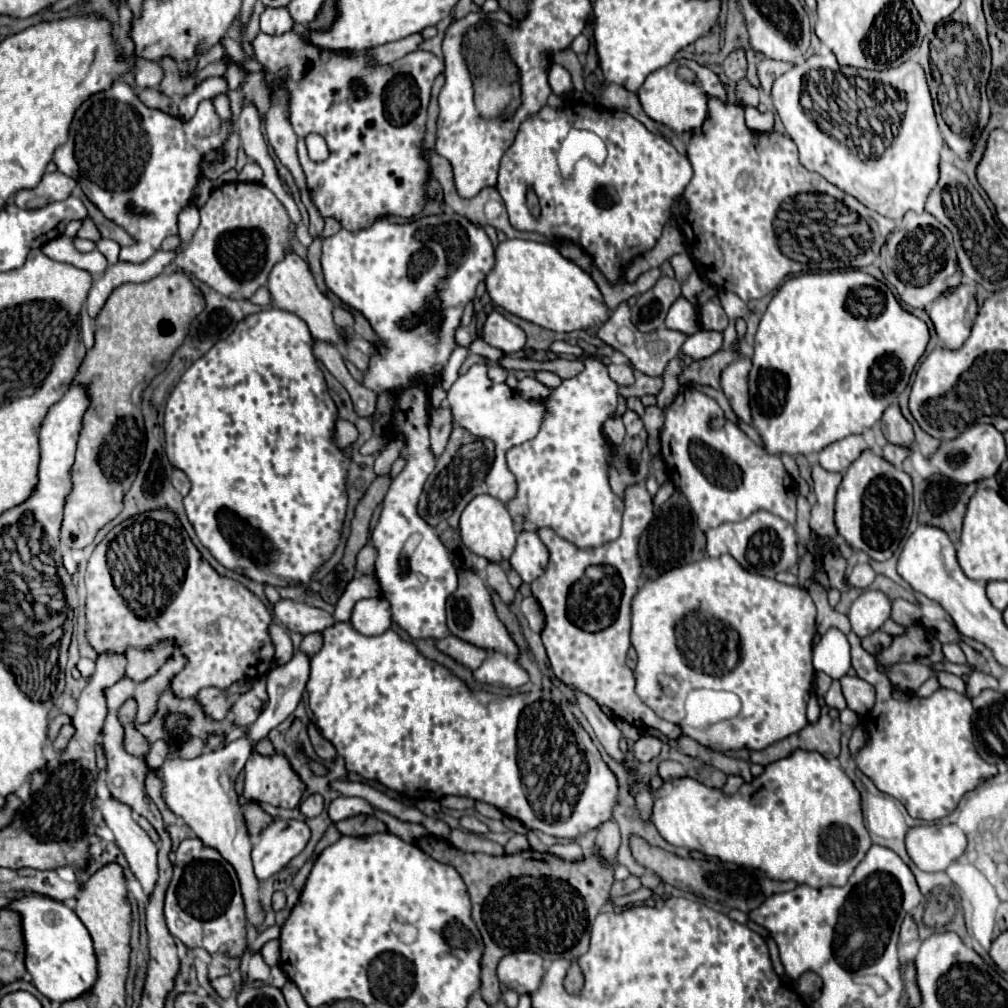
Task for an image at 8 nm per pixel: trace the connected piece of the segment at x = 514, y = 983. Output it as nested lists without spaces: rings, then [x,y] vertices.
[[[514,951],[501,958],[497,978],[517,994],[533,994],[543,978],[543,958],[533,951]]]

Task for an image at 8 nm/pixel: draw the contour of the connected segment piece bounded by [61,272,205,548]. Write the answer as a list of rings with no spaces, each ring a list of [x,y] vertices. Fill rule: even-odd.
[[[181,272],[161,274],[153,280],[141,284],[123,284],[115,288],[105,302],[105,308],[95,318],[95,346],[87,350],[83,362],[79,364],[73,386],[85,386],[89,396],[89,408],[81,420],[81,432],[77,438],[75,464],[71,468],[73,488],[65,498],[63,524],[61,524],[61,544],[67,548],[85,548],[93,542],[97,530],[111,522],[123,508],[123,496],[131,488],[137,468],[141,466],[145,452],[145,426],[139,404],[133,402],[135,388],[143,388],[151,380],[153,362],[169,362],[173,352],[181,346],[187,334],[187,322],[191,322],[203,310],[203,294],[195,288],[189,276]]]

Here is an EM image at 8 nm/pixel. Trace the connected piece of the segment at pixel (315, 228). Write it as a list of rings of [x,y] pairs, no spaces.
[[[277,88],[271,96],[271,106],[265,114],[265,134],[271,146],[275,148],[279,160],[291,170],[301,195],[301,200],[309,210],[311,222],[309,222],[309,234],[319,236],[323,232],[323,216],[317,212],[310,193],[307,192],[305,174],[301,170],[299,158],[297,158],[297,136],[293,132],[293,126],[289,124],[289,92],[287,88]]]

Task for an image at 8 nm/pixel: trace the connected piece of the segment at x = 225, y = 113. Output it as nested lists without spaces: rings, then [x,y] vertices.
[[[221,94],[213,100],[215,104],[215,112],[221,120],[229,120],[231,118],[231,110],[229,110],[229,100],[227,100],[227,94]]]

